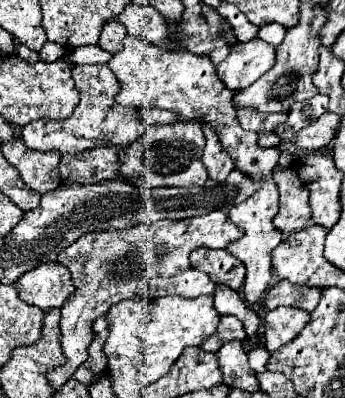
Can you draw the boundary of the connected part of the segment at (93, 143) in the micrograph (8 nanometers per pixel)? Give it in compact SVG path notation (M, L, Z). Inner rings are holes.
M74 65L72 79L76 83L76 89L80 91L80 103L76 105L74 113L62 121L46 119L24 125L22 141L26 143L28 149L78 155L94 147L108 147L108 145L126 147L146 131L140 119L132 115L132 111L136 109L120 107L118 103L114 103L114 95L118 91L118 79L112 75L108 65Z

